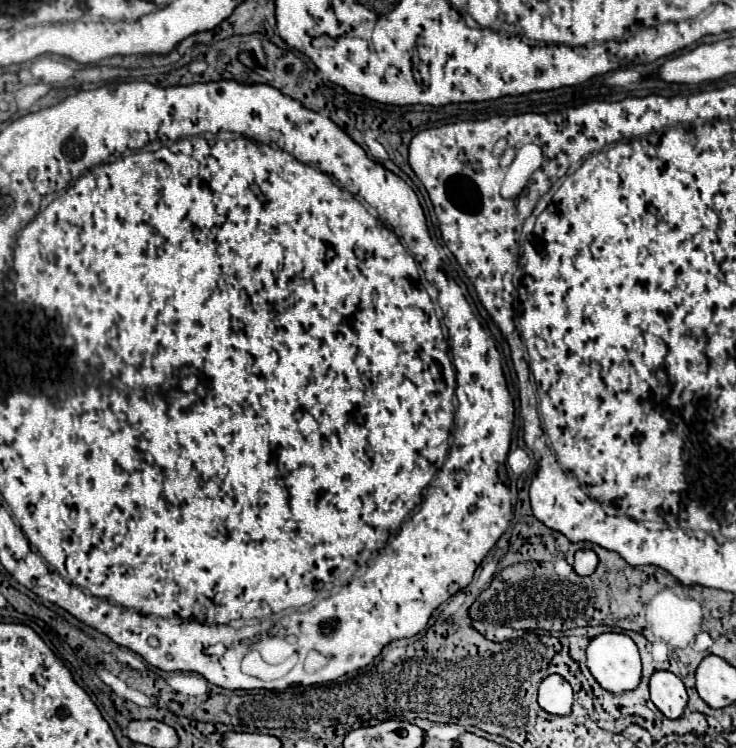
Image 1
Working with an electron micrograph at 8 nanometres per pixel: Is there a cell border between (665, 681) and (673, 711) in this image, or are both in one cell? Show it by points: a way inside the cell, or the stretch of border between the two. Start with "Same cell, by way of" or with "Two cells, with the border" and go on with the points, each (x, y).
Same cell, by way of (675, 709)

